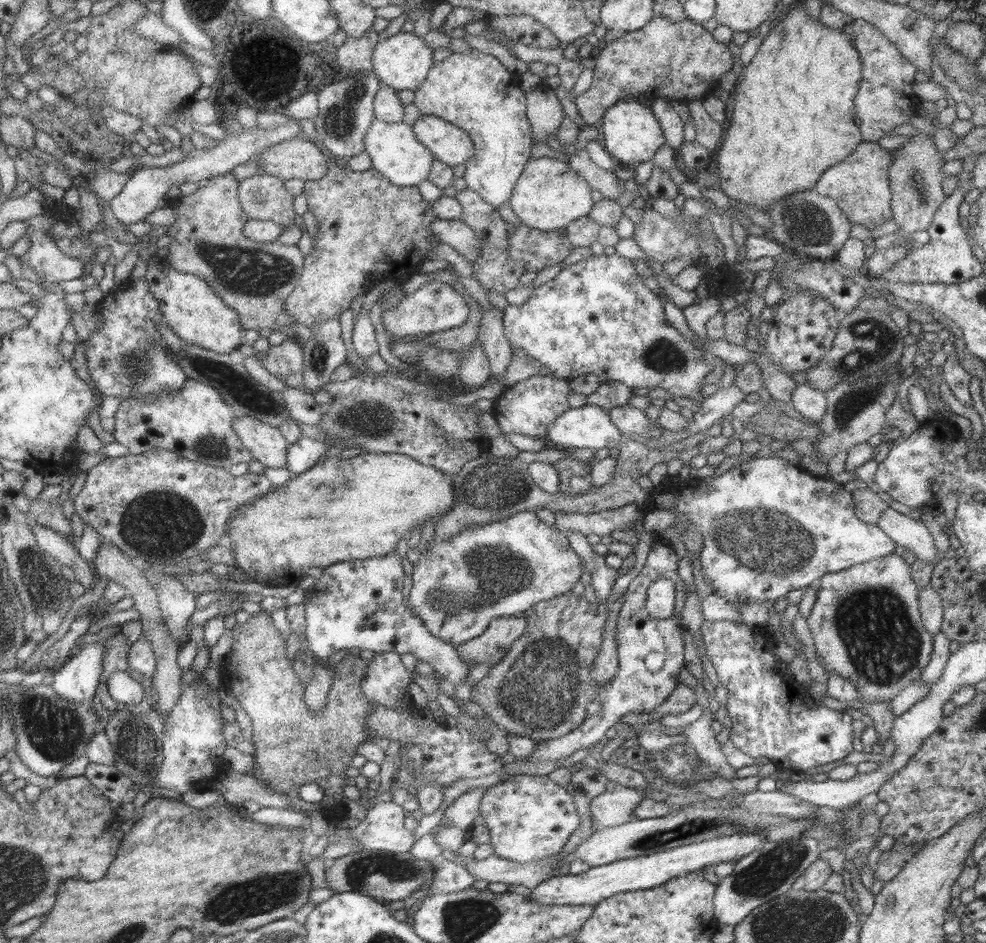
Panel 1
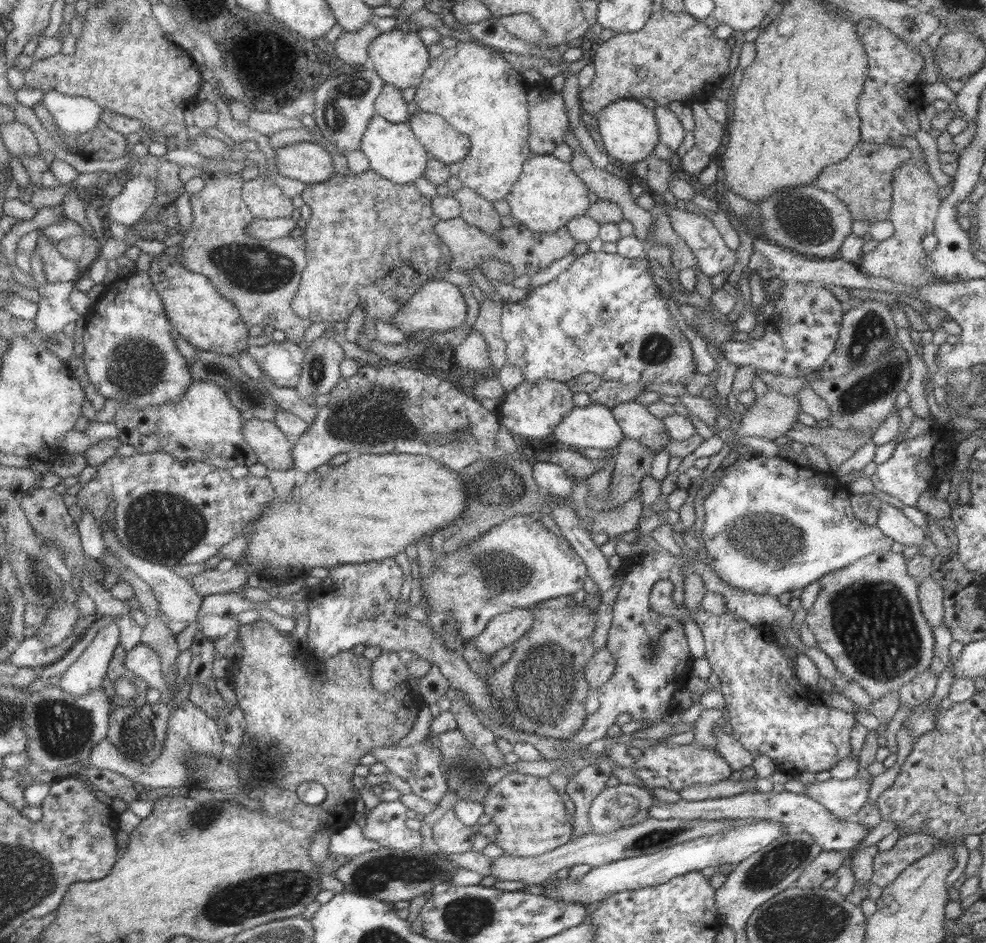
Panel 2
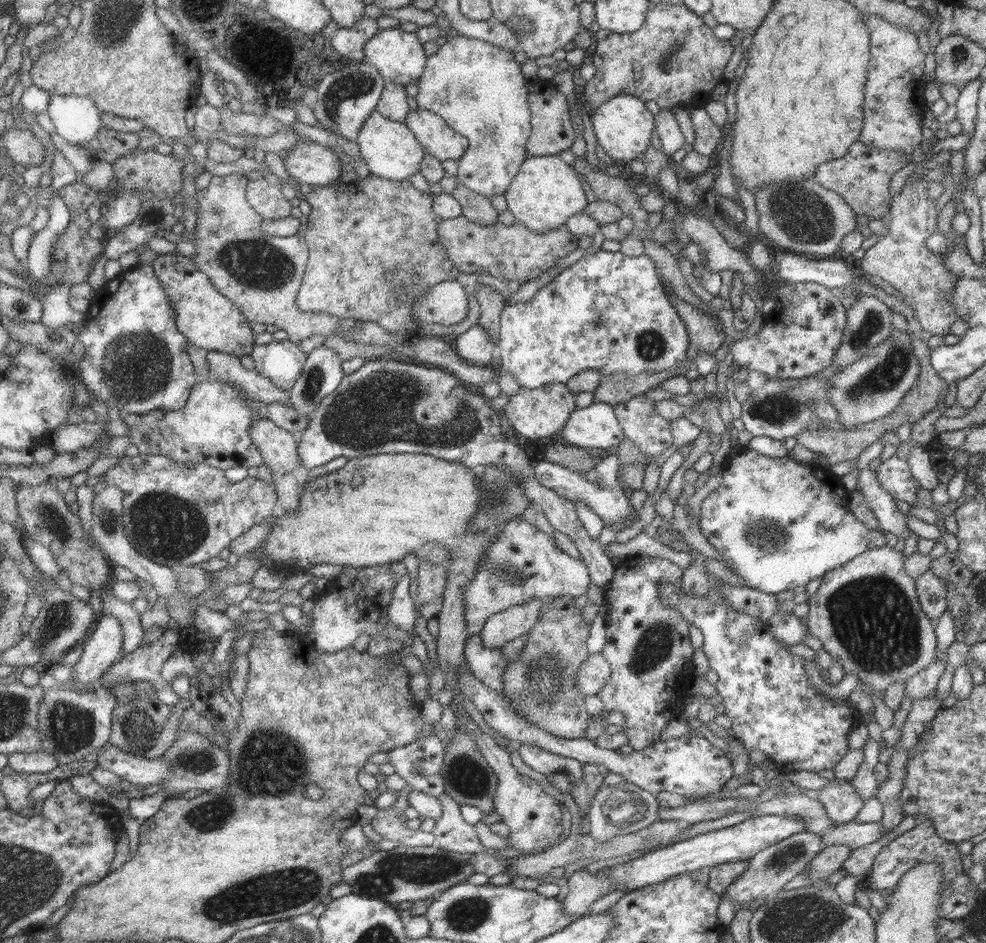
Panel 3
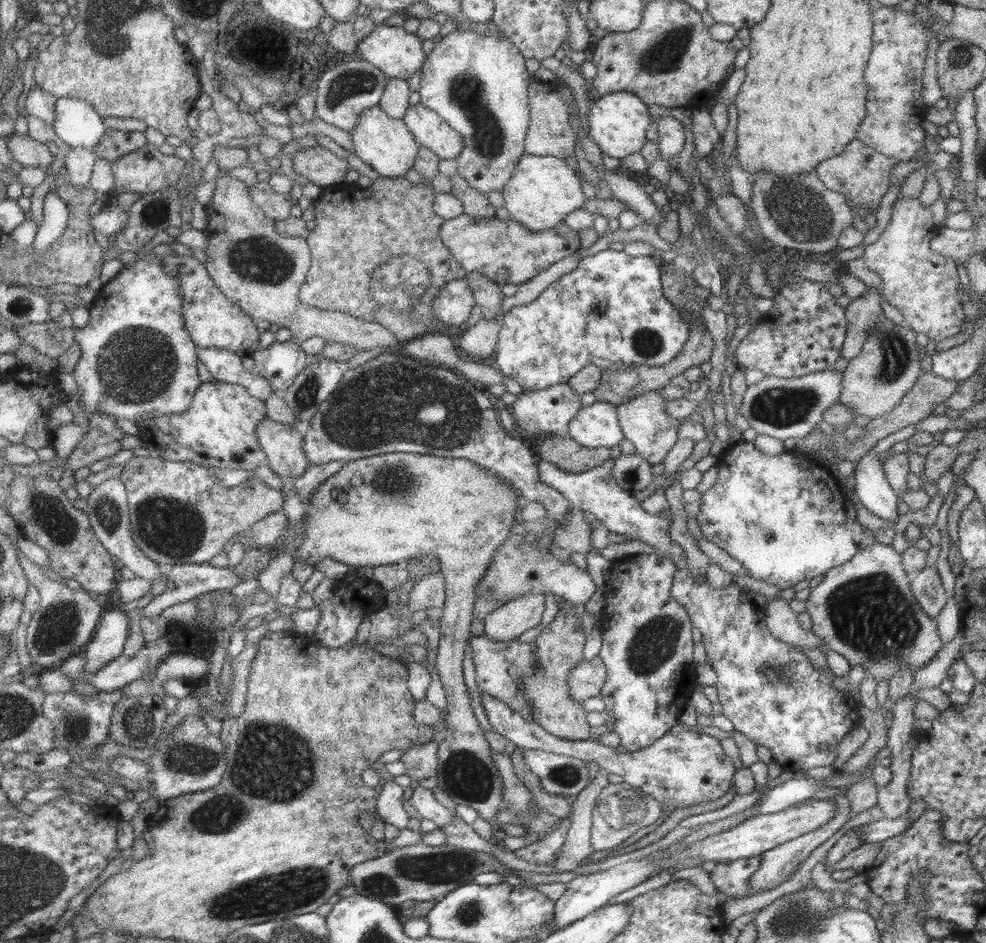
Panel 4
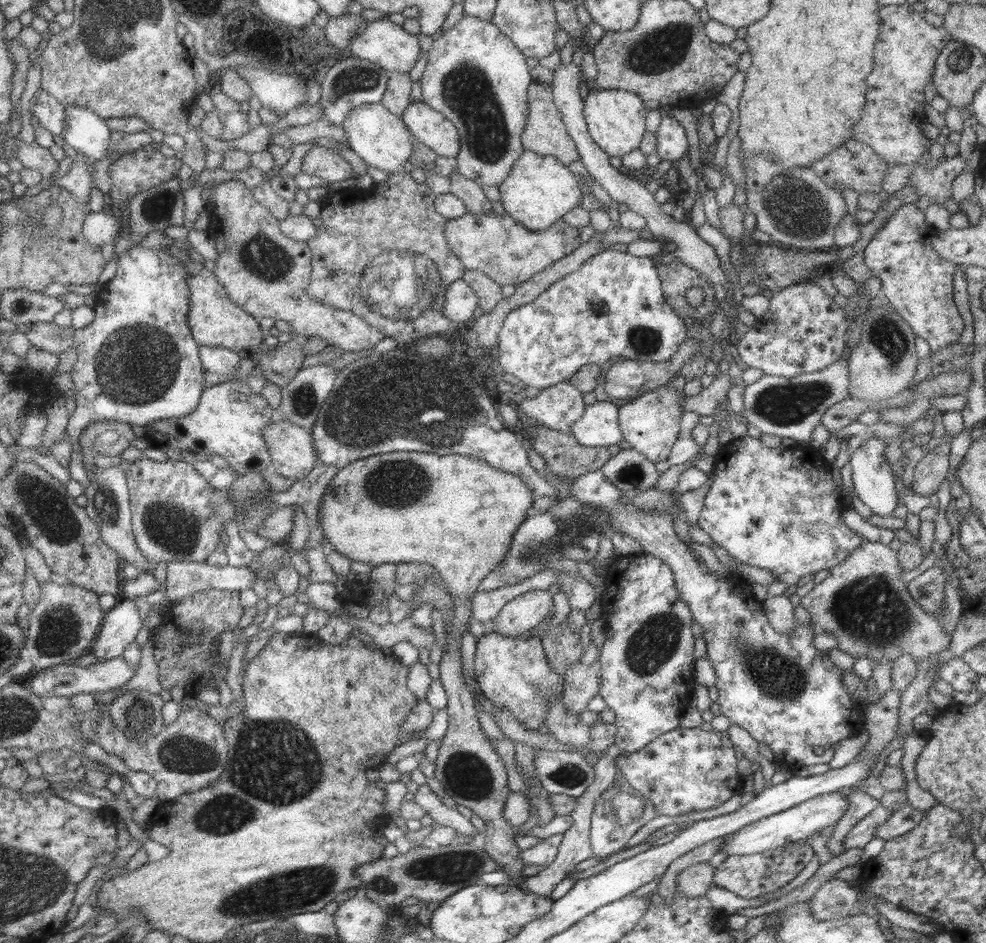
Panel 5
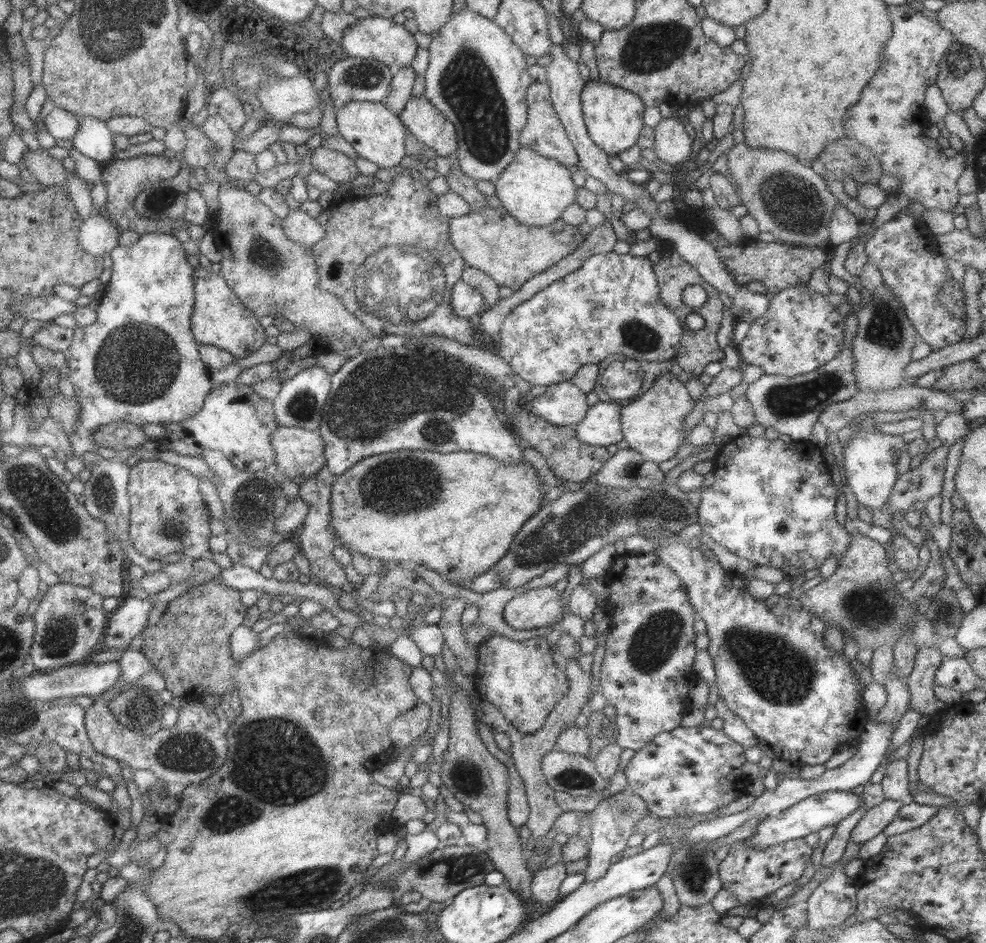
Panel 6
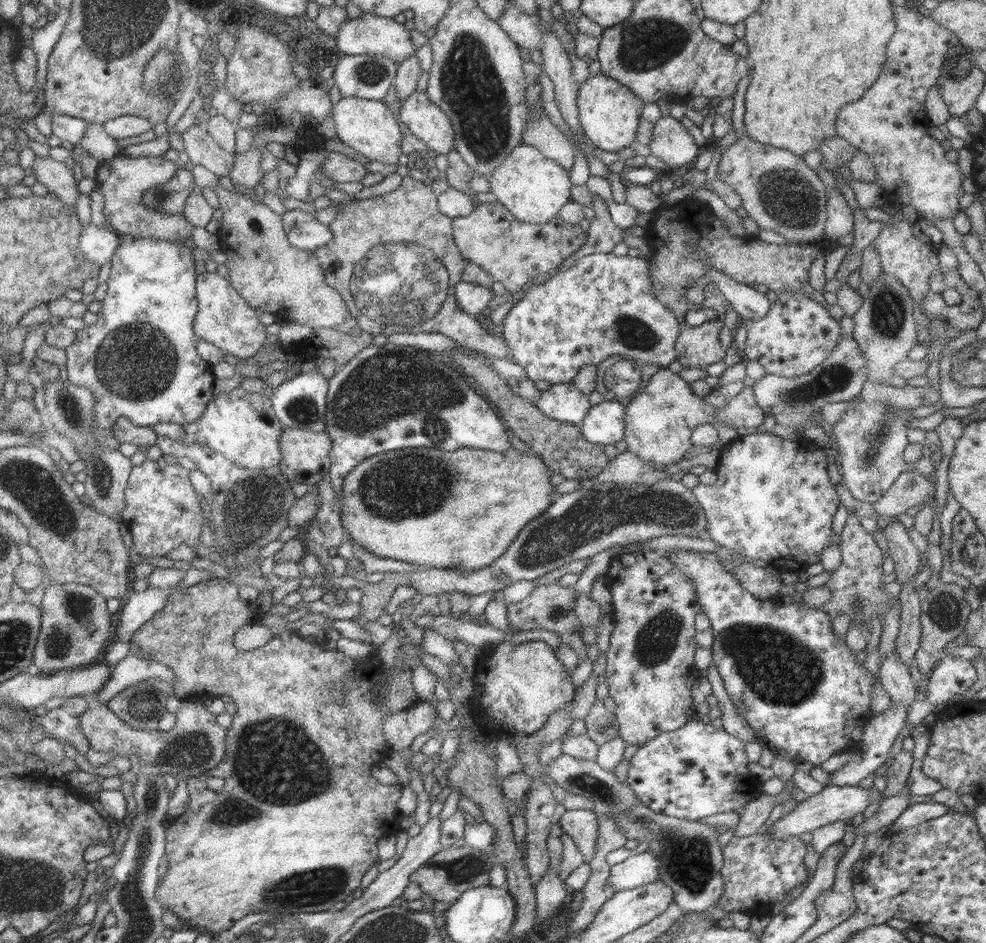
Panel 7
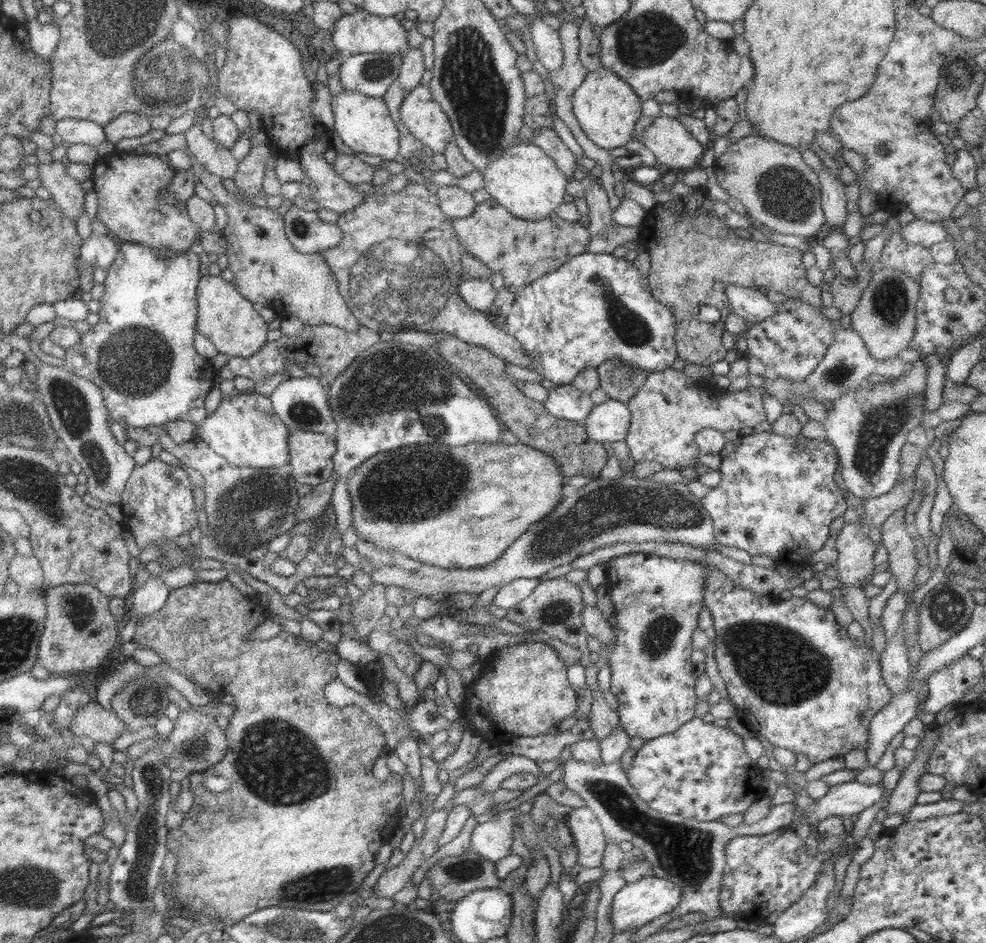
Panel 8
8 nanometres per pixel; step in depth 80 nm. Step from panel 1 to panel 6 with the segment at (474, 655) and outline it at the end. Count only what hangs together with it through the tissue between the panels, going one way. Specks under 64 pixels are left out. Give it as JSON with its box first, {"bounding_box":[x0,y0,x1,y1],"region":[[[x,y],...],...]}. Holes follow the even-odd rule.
{"bounding_box":[503,585,567,630],"region":[[[552,585],[514,595],[505,604],[503,620],[515,630],[541,628],[557,623],[567,614],[567,608],[558,601],[560,594]]]}

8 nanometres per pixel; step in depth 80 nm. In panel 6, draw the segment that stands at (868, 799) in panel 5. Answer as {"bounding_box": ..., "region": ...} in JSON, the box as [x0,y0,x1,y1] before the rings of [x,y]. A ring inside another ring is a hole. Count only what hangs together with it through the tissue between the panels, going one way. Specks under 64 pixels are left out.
{"bounding_box":[819,799,867,868],"region":[[[861,799],[859,808],[855,808],[855,811],[851,812],[847,818],[843,818],[843,820],[835,826],[833,836],[825,842],[825,848],[823,848],[823,852],[821,852],[822,856],[819,867],[827,868],[827,866],[835,864],[835,862],[842,858],[845,846],[849,841],[851,830],[857,825],[857,822],[866,812],[867,806],[865,806],[864,800]]]}

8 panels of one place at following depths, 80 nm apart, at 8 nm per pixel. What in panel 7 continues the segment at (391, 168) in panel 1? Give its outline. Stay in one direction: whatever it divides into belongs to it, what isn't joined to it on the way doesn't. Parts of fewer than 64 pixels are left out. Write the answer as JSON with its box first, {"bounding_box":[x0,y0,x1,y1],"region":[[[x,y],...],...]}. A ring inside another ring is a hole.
{"bounding_box":[332,96,402,164],"region":[[[355,96],[341,97],[332,106],[332,120],[334,121],[336,134],[341,143],[362,154],[370,161],[381,164],[397,164],[400,157],[402,134],[391,109],[379,100],[363,100]]]}

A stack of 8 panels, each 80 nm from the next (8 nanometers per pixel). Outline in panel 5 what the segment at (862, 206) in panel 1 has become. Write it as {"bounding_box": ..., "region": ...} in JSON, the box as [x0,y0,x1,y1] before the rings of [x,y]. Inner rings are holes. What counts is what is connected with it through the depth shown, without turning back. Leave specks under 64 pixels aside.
{"bounding_box":[810,137,888,195],"region":[[[851,137],[846,140],[839,148],[832,150],[821,160],[817,160],[810,166],[812,171],[833,190],[839,191],[850,188],[858,195],[871,192],[880,194],[882,190],[882,180],[884,172],[888,169],[888,164],[875,151]]]}

